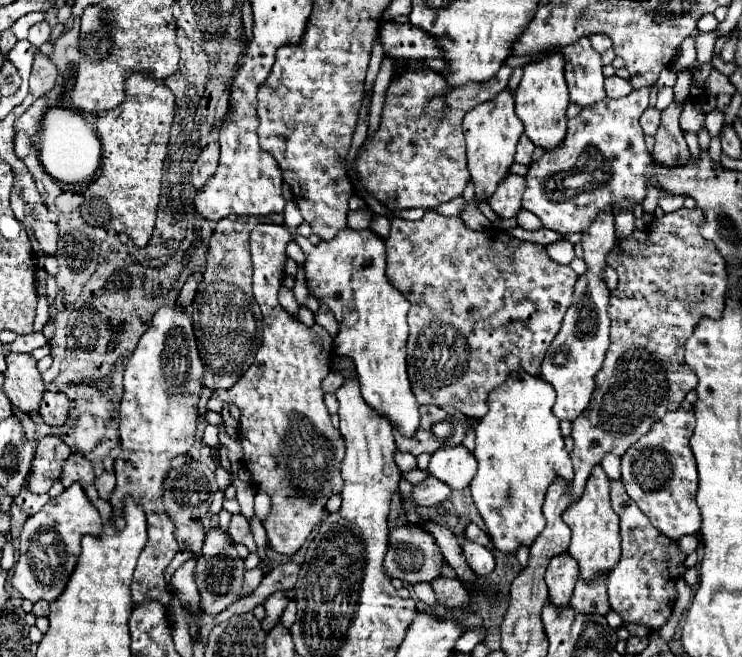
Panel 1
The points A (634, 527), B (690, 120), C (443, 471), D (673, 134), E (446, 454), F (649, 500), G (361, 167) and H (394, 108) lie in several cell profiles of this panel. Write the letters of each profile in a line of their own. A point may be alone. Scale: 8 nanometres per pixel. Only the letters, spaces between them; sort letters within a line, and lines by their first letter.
A
B
C E
D
F
G H

